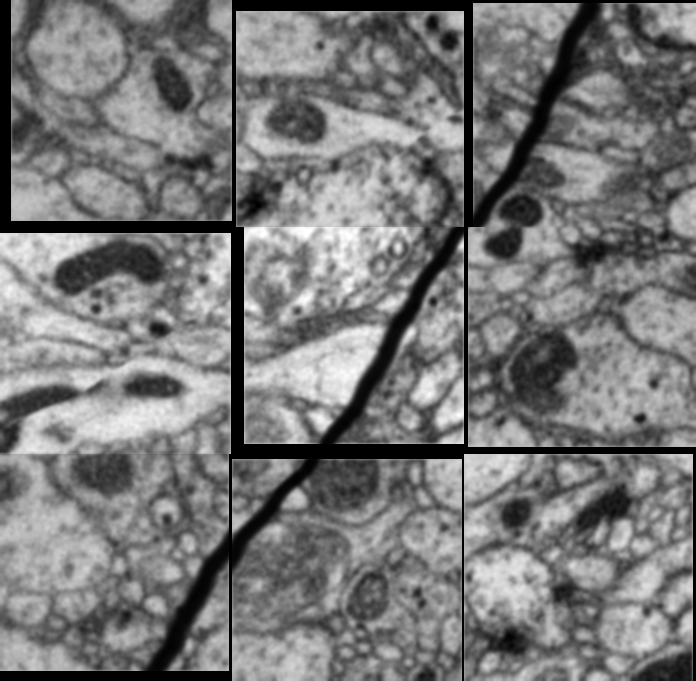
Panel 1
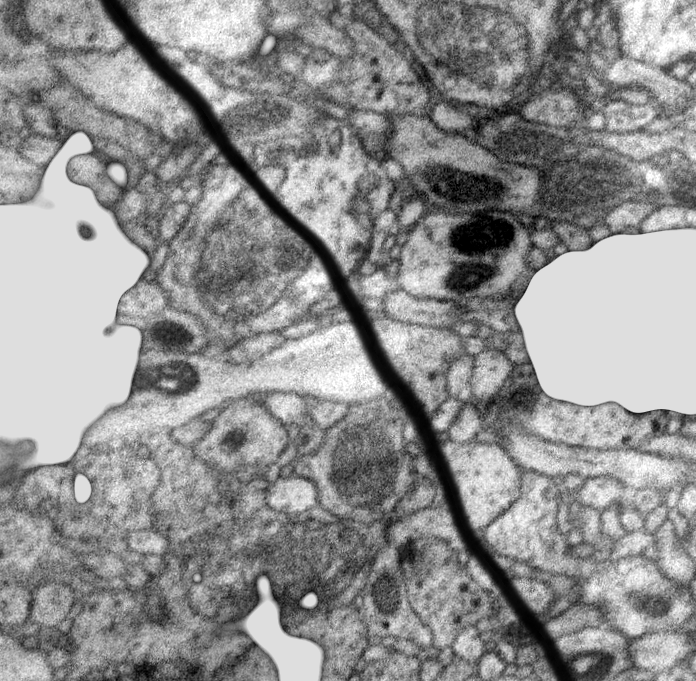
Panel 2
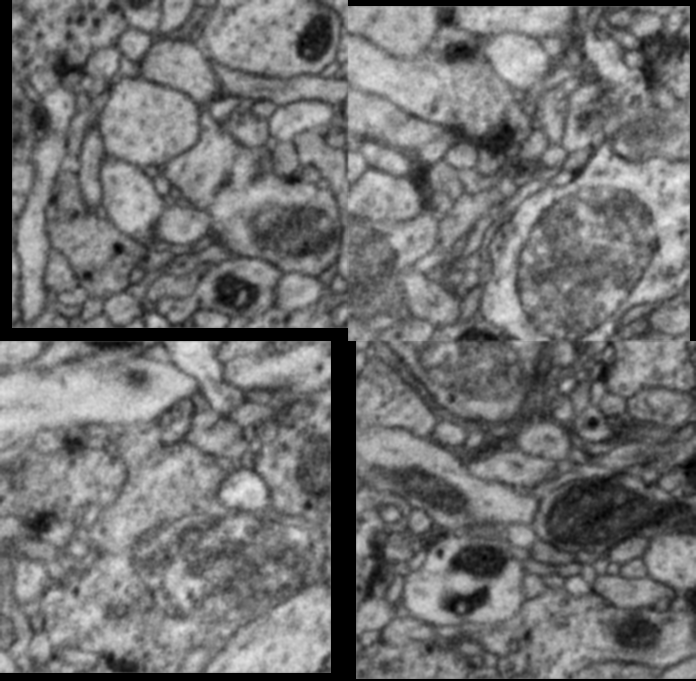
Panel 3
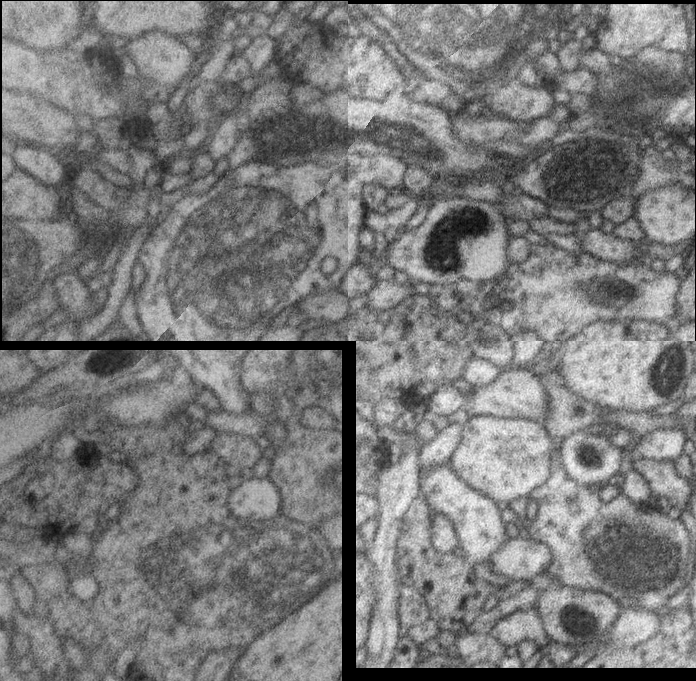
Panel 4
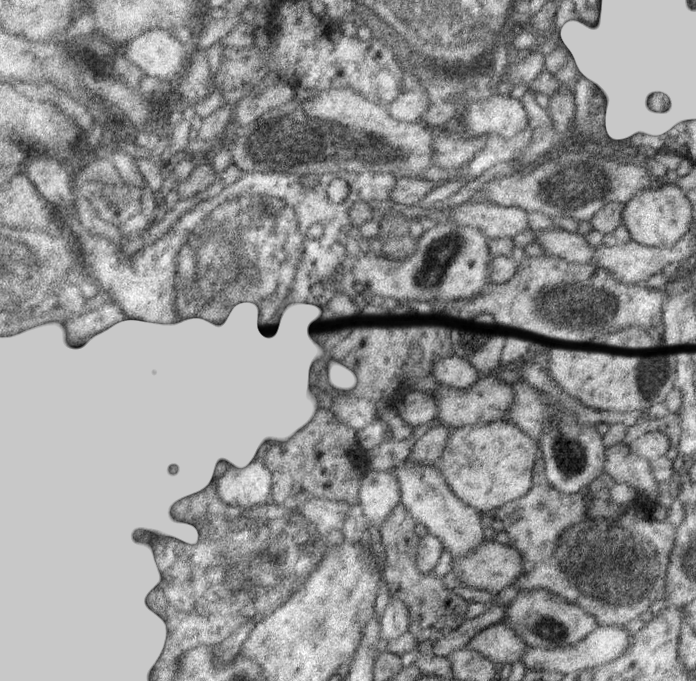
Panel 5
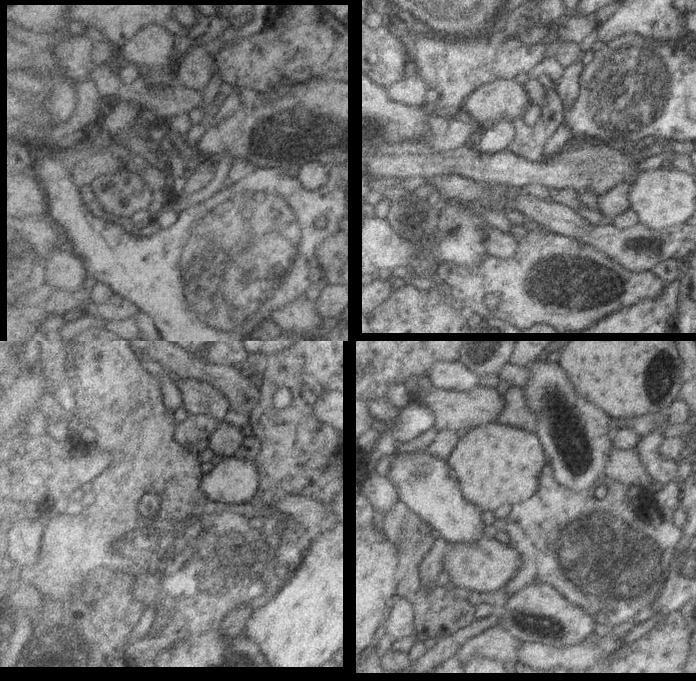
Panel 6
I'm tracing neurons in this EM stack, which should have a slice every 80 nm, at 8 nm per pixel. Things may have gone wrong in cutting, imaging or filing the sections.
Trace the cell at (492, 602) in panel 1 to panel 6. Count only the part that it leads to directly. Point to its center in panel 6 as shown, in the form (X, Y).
(428, 485)

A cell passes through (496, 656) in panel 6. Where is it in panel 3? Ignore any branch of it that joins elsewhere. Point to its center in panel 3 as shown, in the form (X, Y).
(183, 287)

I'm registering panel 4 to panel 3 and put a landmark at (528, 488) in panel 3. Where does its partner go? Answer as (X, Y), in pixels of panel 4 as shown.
(527, 147)

